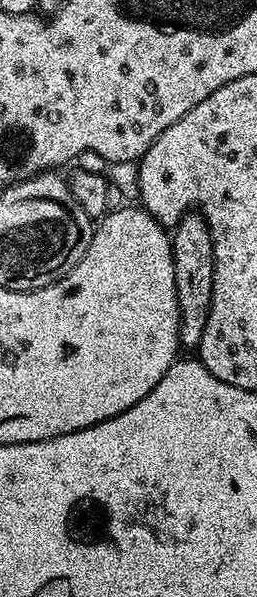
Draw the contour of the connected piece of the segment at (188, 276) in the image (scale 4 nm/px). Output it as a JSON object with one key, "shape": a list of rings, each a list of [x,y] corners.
{"shape":[[[199,212],[188,214],[173,229],[172,259],[174,260],[174,288],[178,292],[178,316],[180,317],[181,347],[199,347],[206,332],[210,316],[210,304],[214,292],[214,240],[204,215]]]}

